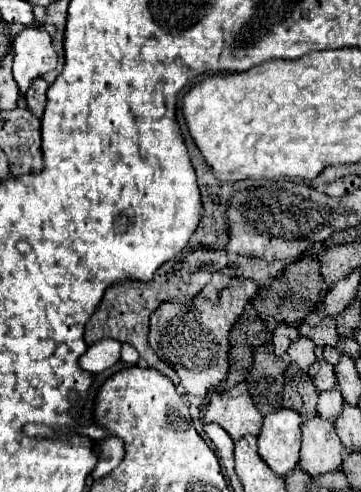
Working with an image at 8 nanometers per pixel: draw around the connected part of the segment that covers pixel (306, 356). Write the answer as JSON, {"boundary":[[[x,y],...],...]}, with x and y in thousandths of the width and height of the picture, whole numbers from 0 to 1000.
{"boundary":[[[828,683],[795,720],[801,720],[806,740],[834,748],[834,756],[850,756],[856,744],[873,736],[873,699],[850,691],[845,683]]]}

